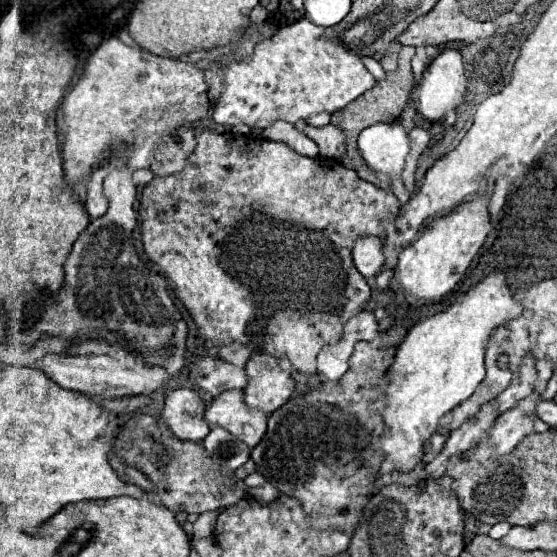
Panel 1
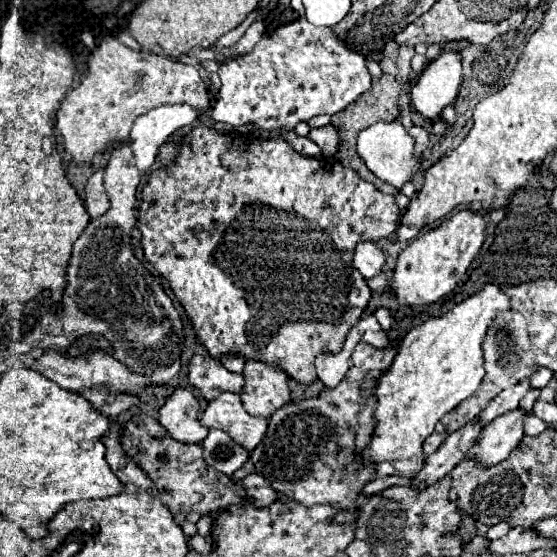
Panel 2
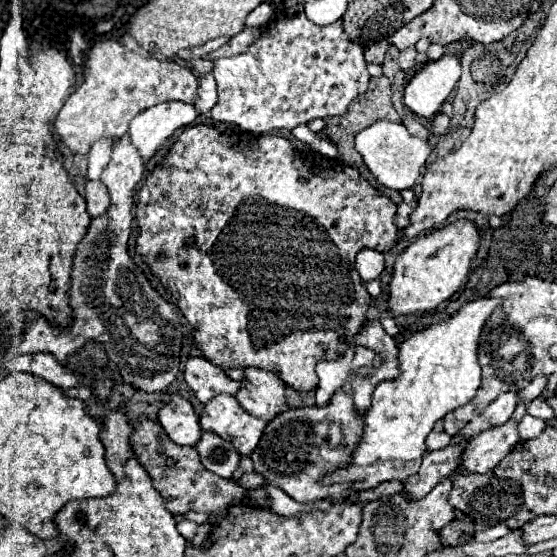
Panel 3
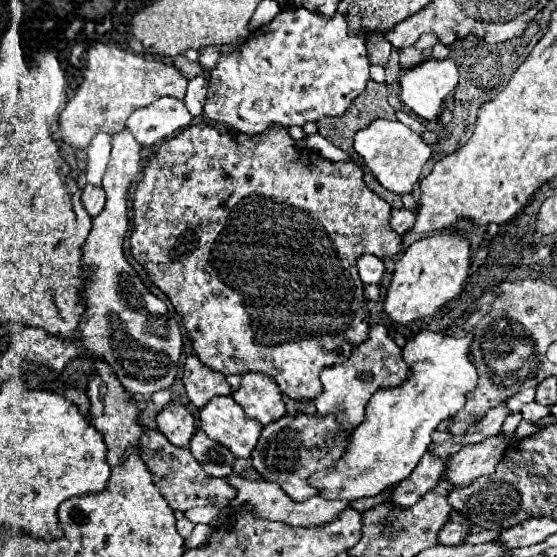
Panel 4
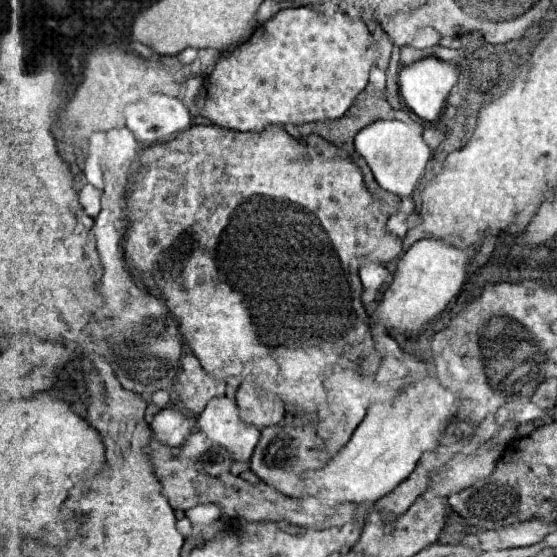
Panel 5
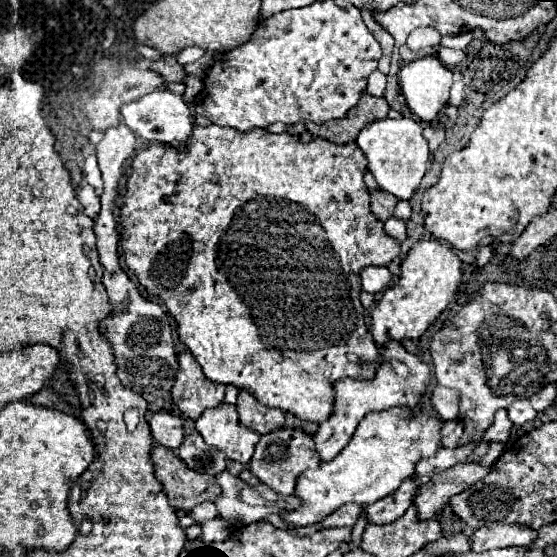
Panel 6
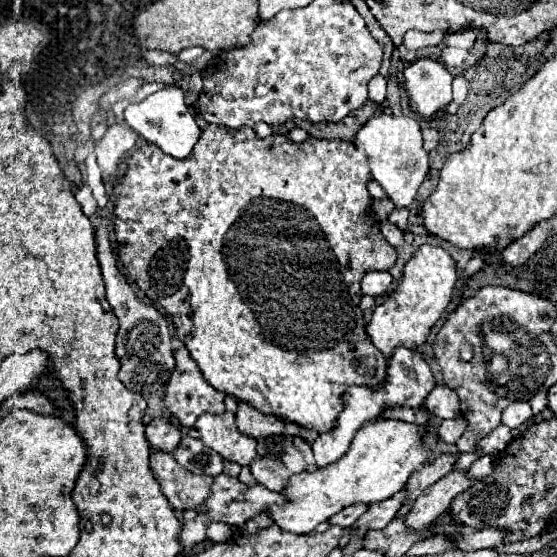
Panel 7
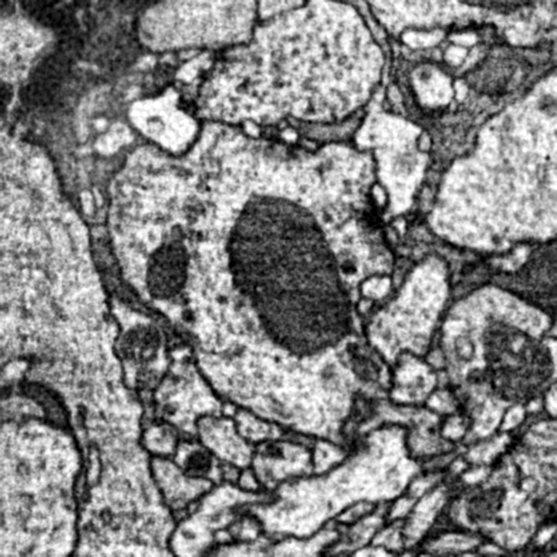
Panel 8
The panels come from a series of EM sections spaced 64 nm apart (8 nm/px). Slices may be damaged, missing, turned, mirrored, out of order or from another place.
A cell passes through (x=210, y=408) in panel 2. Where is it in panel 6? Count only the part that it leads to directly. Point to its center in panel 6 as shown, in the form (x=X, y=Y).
(x=221, y=429)

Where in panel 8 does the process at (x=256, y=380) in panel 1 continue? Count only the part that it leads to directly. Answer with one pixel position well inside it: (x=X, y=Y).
(x=255, y=431)

